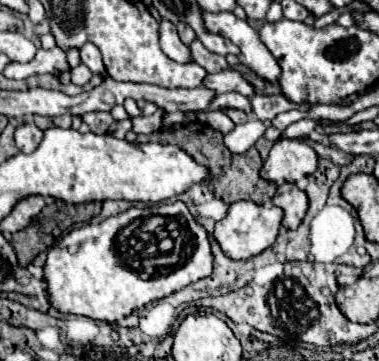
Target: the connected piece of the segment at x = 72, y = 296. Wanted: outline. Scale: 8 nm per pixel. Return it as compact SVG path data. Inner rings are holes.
M172 202L160 204L158 208L128 208L126 212L102 220L100 224L74 228L62 238L62 242L50 248L44 266L44 280L48 284L50 302L60 312L78 314L92 320L116 322L118 318L124 318L154 300L160 300L200 278L210 276L212 268L214 256L206 228L196 222L184 202Z

